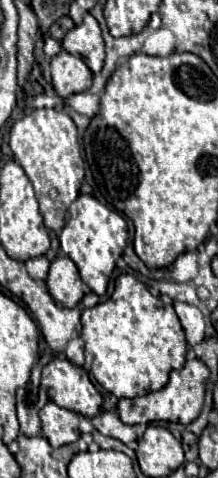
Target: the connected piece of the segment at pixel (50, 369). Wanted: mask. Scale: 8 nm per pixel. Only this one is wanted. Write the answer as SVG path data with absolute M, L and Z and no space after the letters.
M54 358L42 370L42 386L50 400L60 408L94 418L100 414L102 396L94 388L84 368L74 366L66 358Z

